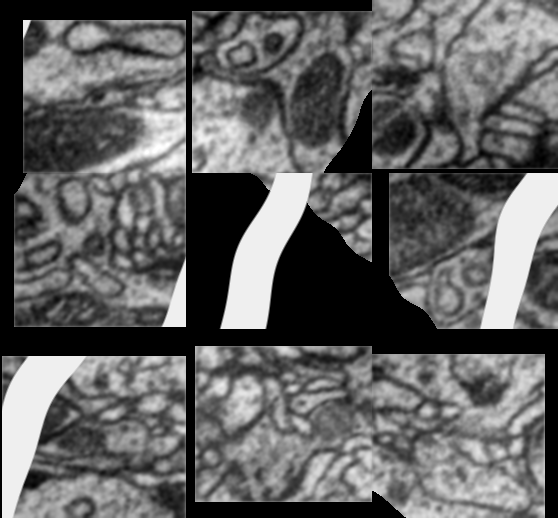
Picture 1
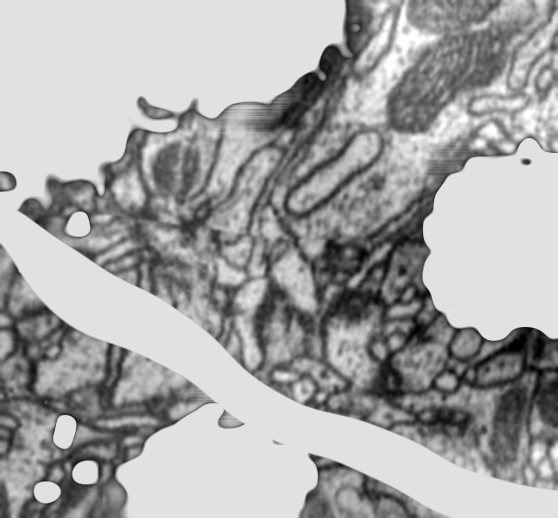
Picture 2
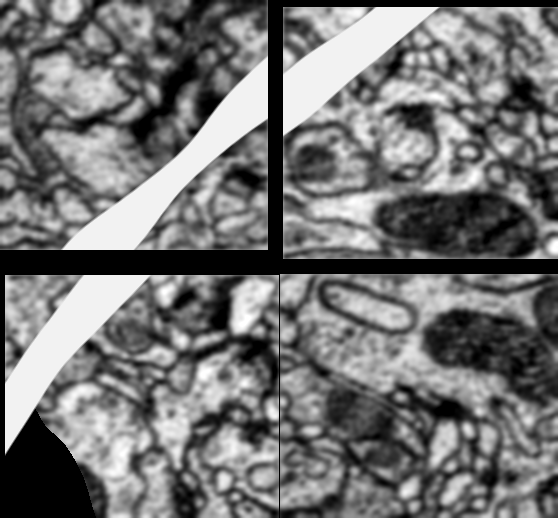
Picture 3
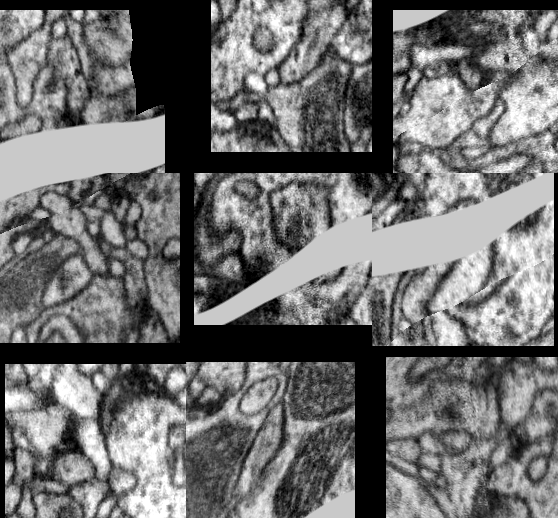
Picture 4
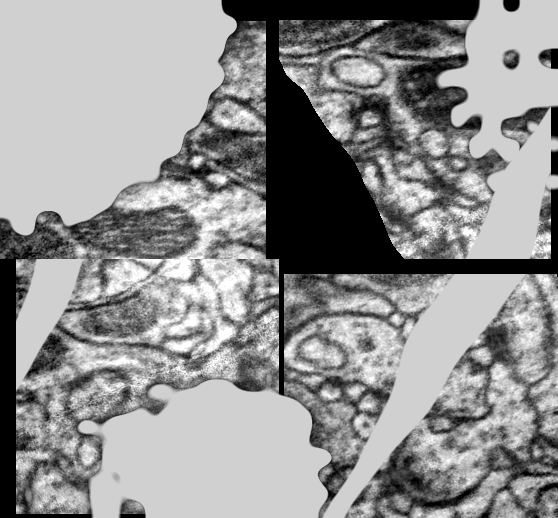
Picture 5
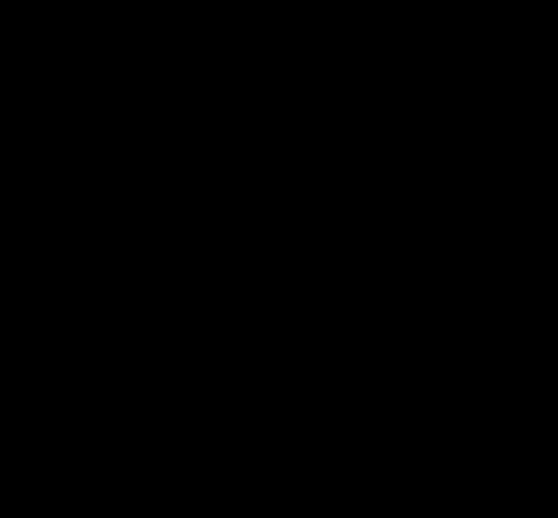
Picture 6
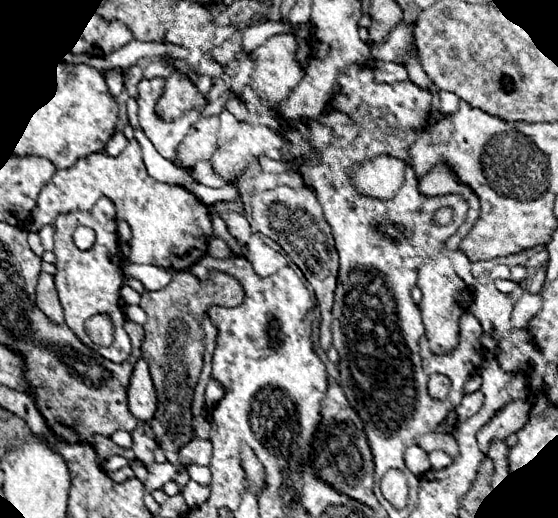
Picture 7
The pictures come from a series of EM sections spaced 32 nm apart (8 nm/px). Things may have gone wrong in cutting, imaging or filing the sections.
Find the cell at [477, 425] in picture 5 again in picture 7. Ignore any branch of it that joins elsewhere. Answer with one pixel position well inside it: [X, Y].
[168, 223]

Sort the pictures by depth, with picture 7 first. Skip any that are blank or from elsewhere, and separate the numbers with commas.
7, 5, 4, 3, 2, 1

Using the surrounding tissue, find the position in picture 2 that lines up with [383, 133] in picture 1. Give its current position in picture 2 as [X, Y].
[174, 163]

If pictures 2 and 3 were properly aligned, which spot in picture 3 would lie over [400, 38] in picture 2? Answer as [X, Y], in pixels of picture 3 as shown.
[514, 294]

